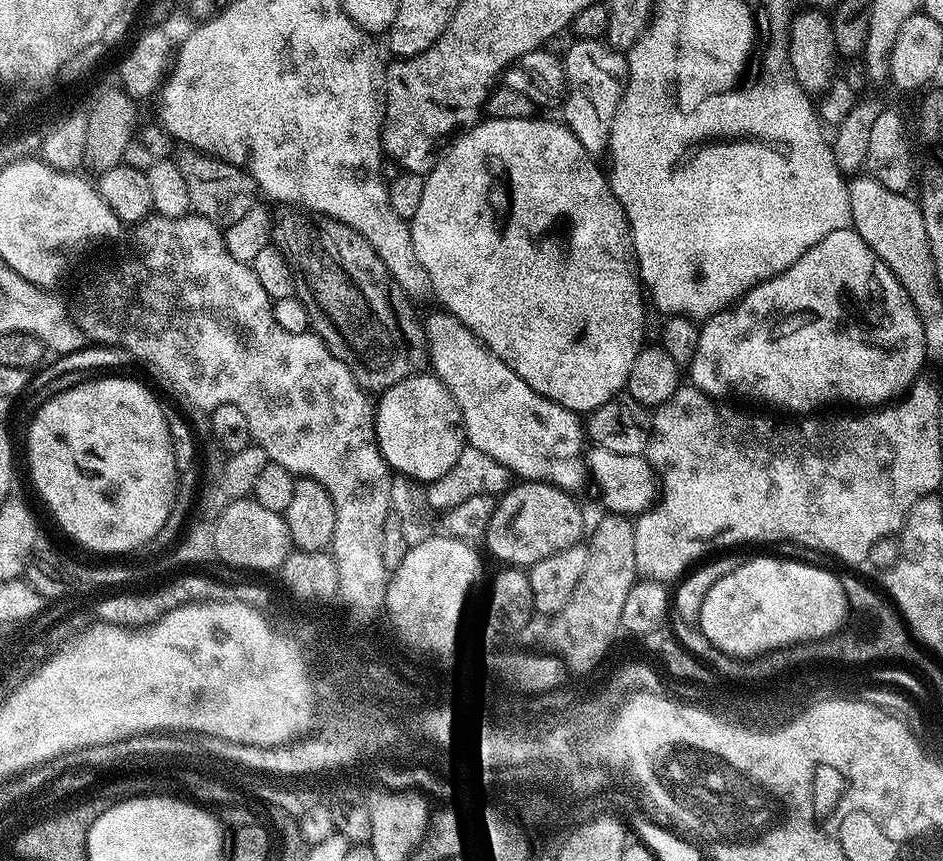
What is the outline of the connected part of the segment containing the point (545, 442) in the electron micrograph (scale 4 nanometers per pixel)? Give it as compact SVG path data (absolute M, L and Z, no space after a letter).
M436 310L426 323L431 371L450 390L464 419L471 447L490 454L513 477L528 482L551 482L573 490L586 478L586 428L581 417L530 390L502 358L485 348L458 318Z

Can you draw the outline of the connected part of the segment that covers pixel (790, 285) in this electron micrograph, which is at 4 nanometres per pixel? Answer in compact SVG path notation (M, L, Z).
M851 227L846 230L834 230L834 234L826 234L822 242L818 242L813 248L808 248L806 254L802 254L802 258L798 258L798 262L794 262L786 271L754 286L750 291L745 292L737 303L703 321L698 338L698 350L694 350L690 371L692 371L691 383L713 398L728 398L724 396L733 392L744 400L757 400L760 404L773 404L776 408L785 408L788 411L785 413L788 414L812 414L819 404L828 404L831 400L841 400L844 404L865 404L863 407L868 410L887 405L903 397L908 389L917 383L919 376L916 375L919 374L923 364L926 364L926 357L922 322L906 290L902 290L898 278L894 278L887 263Z

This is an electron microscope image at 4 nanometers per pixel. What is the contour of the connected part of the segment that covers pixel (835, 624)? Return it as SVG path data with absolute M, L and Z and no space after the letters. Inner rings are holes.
M756 556L753 560L745 559L733 572L726 574L726 578L708 585L698 627L719 652L734 657L737 653L773 652L796 644L835 637L845 627L848 615L848 599L844 596L837 573L815 568L812 564L799 564L796 560Z

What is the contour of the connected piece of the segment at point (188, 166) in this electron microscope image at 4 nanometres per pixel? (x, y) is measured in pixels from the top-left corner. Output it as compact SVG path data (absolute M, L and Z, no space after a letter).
M184 146L179 150L180 156L175 157L175 162L182 170L186 190L190 190L191 211L195 215L204 216L217 226L227 226L242 218L257 203L256 181L245 169L221 157L201 154L195 148Z

